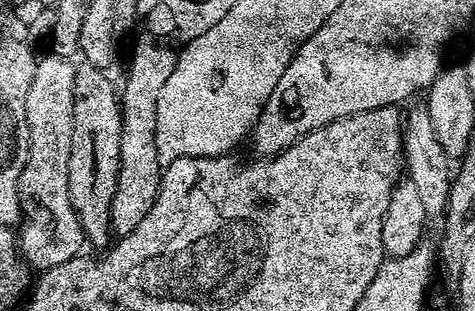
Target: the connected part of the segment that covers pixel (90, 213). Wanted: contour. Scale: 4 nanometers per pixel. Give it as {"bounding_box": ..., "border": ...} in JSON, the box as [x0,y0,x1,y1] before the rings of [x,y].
{"bounding_box":[69,62,122,249],"border":[[[81,62],[76,65],[73,82],[73,137],[70,139],[69,196],[78,220],[81,222],[84,239],[95,248],[106,249],[113,240],[111,230],[111,206],[119,176],[122,107],[119,94],[104,69]]]}

